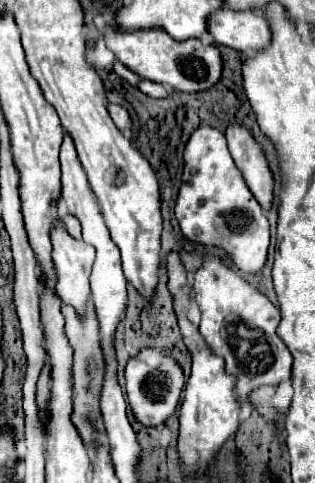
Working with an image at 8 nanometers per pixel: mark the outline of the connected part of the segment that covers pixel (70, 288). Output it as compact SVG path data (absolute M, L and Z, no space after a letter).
M62 220L52 228L52 264L58 276L58 296L84 314L90 292L90 270L94 264L94 248L84 240L68 234Z

